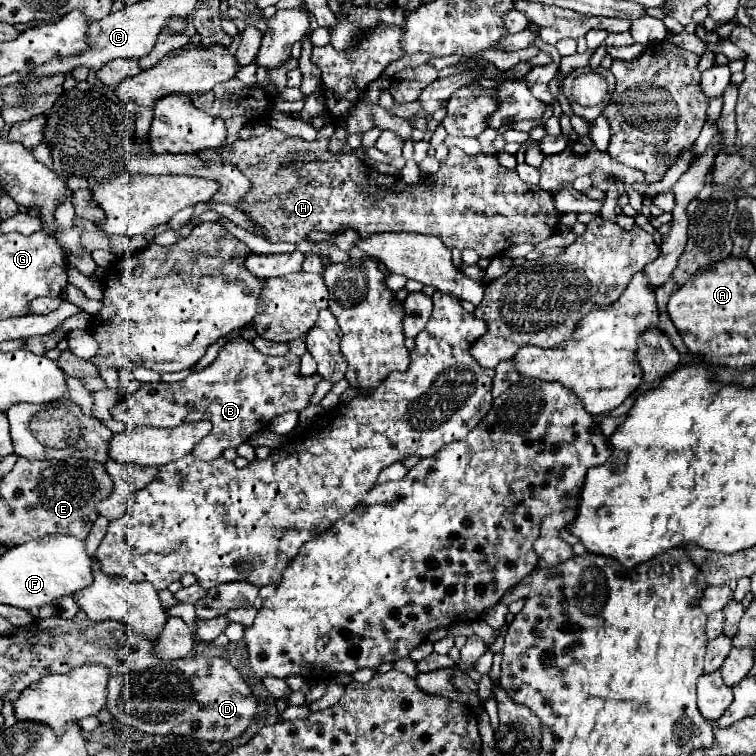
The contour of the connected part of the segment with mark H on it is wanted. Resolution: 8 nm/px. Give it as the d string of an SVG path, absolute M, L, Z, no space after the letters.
M269 130L261 136L249 136L247 140L235 140L233 144L227 144L225 148L219 148L219 150L211 150L209 152L209 160L213 162L229 162L233 166L237 166L249 180L251 180L251 190L245 194L245 200L241 204L241 210L249 216L249 220L253 224L259 224L261 228L265 228L265 238L267 242L301 242L305 240L305 236L311 232L311 230L321 230L321 232L337 232L339 228L355 228L355 232L361 236L361 238L369 238L373 234L381 234L381 232L419 232L419 234L433 234L433 236L439 236L443 240L443 244L447 248L473 248L481 258L495 258L499 254L503 254L509 246L515 246L515 244L539 244L543 240L547 240L549 236L557 234L557 222L559 222L559 216L561 212L555 208L555 202L553 202L553 192L545 192L543 188L539 188L537 184L527 184L523 182L515 170L509 170L509 168L503 168L499 162L497 162L497 156L495 154L477 154L477 156L469 156L465 154L463 150L459 148L449 148L449 154L447 158L441 162L441 168L427 176L427 182L417 182L417 184L405 184L399 176L387 176L387 174L381 174L377 172L375 168L369 168L365 166L357 156L341 156L341 154L333 154L327 150L327 144L329 140L323 140L317 136L317 140L313 142L307 142L303 138L289 138L286 134L279 130Z

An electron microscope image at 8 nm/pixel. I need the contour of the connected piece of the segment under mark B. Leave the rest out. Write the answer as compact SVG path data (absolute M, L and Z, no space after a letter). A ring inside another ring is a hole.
M243 338L229 340L213 364L193 372L181 382L141 384L141 388L123 398L111 416L131 426L177 426L183 422L209 420L213 424L209 436L205 436L195 448L193 456L199 460L215 460L227 448L237 448L247 442L251 434L269 428L271 418L289 412L303 410L315 392L321 376L303 378L300 358L288 353L285 356L259 354L251 342Z

